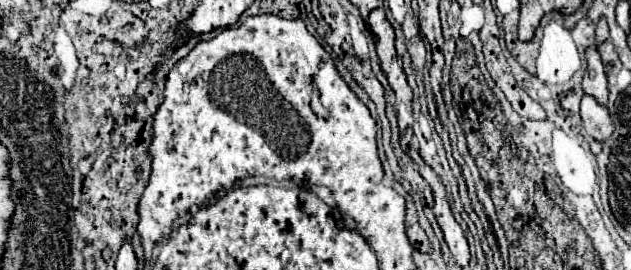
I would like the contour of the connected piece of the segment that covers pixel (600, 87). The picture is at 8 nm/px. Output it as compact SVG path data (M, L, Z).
M596 48L586 50L586 74L582 80L582 88L588 96L596 98L598 104L606 106L608 102L608 80L604 72L604 64Z

